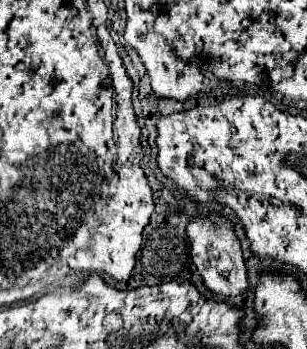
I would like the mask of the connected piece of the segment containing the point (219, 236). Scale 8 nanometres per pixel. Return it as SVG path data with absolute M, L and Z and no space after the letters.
M212 215L208 219L192 219L186 227L188 239L190 239L190 253L192 261L198 267L198 273L204 279L204 285L220 297L234 297L244 295L248 291L248 271L244 265L240 241L236 239L232 225L228 221L222 221L220 217Z

